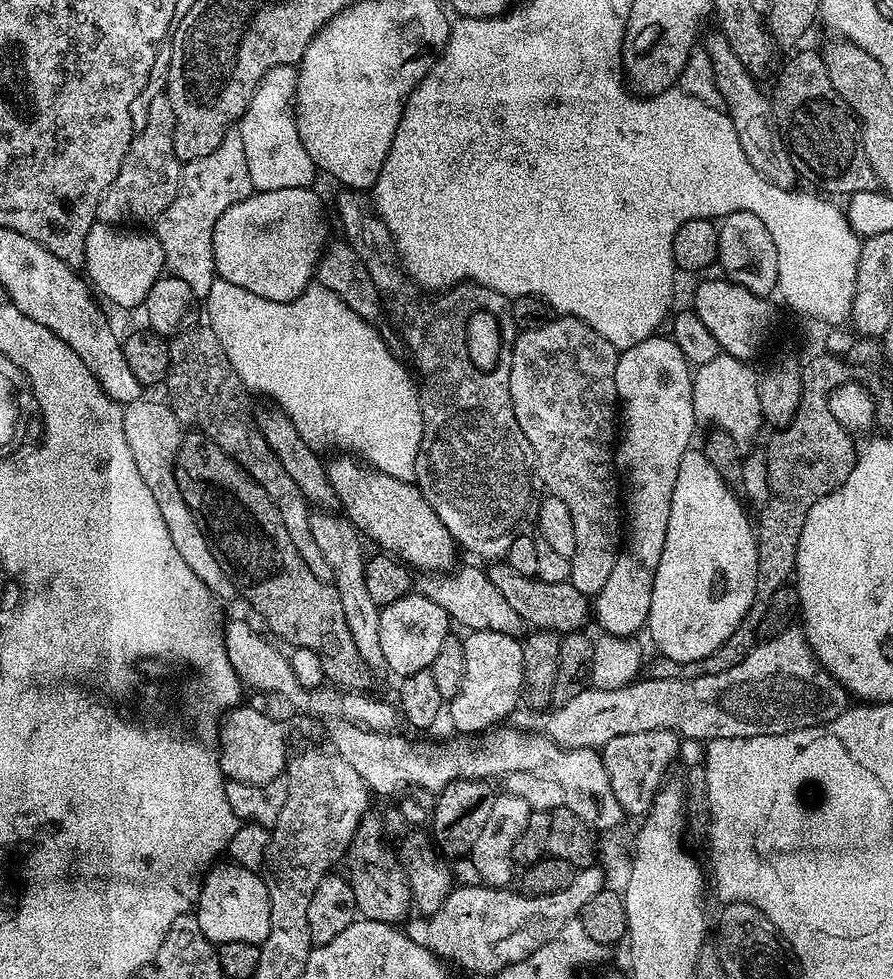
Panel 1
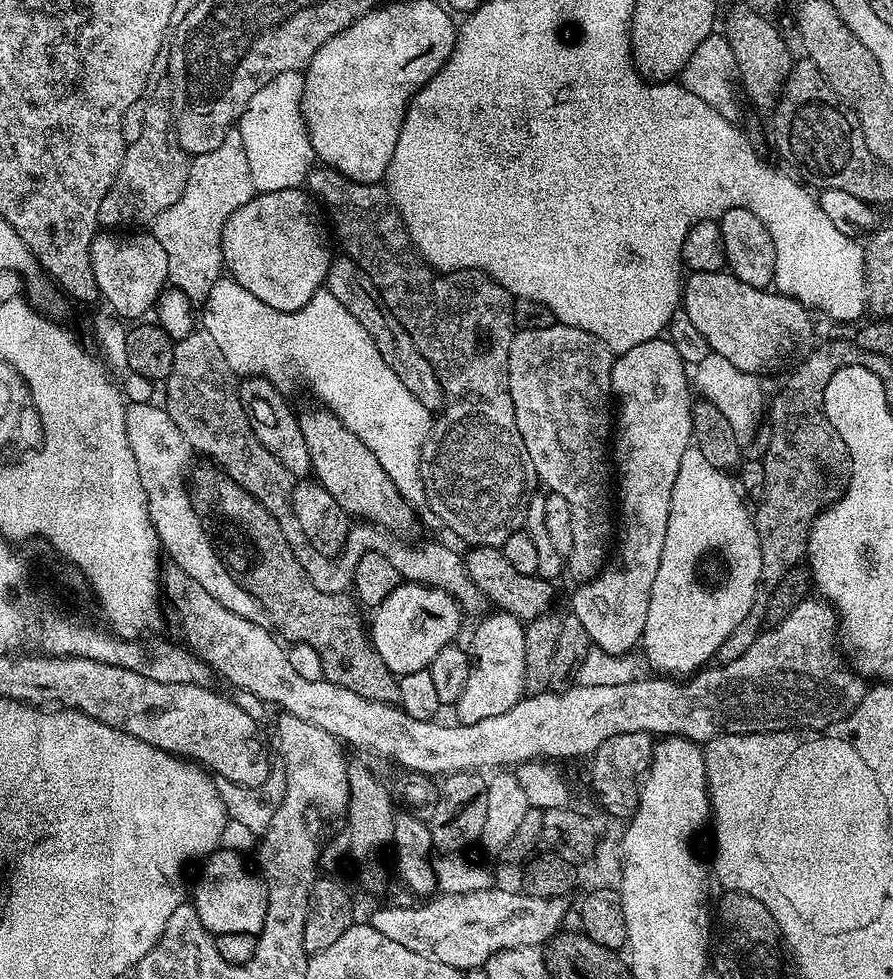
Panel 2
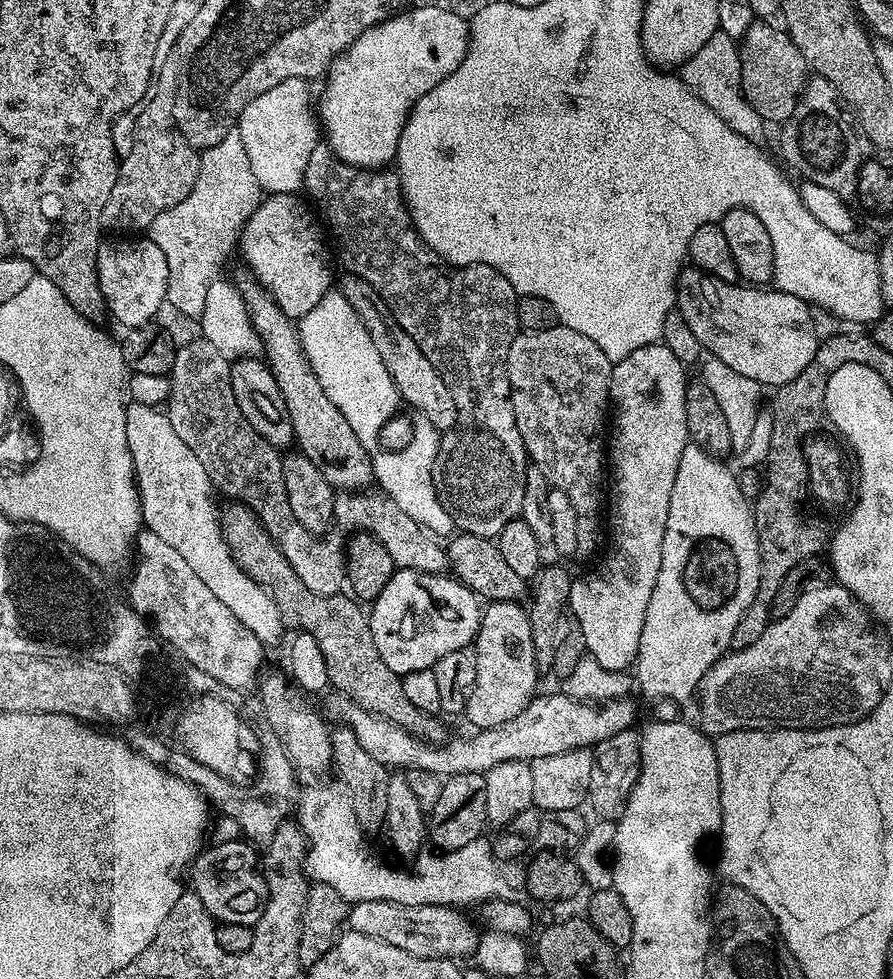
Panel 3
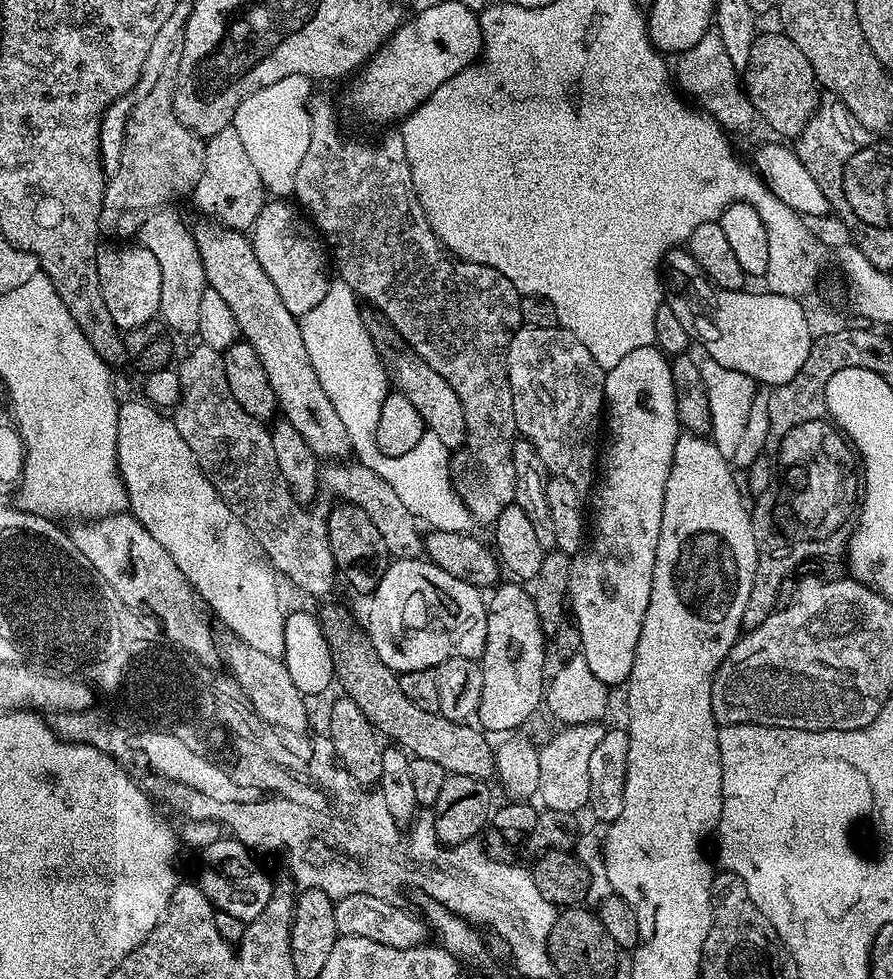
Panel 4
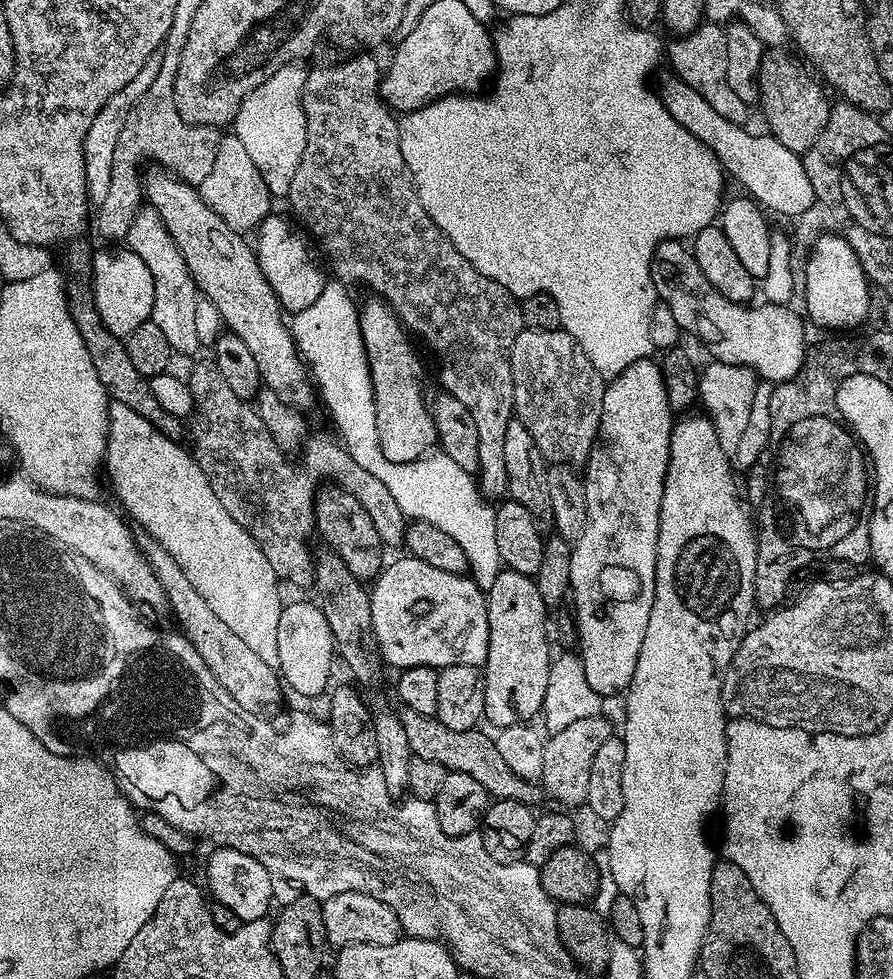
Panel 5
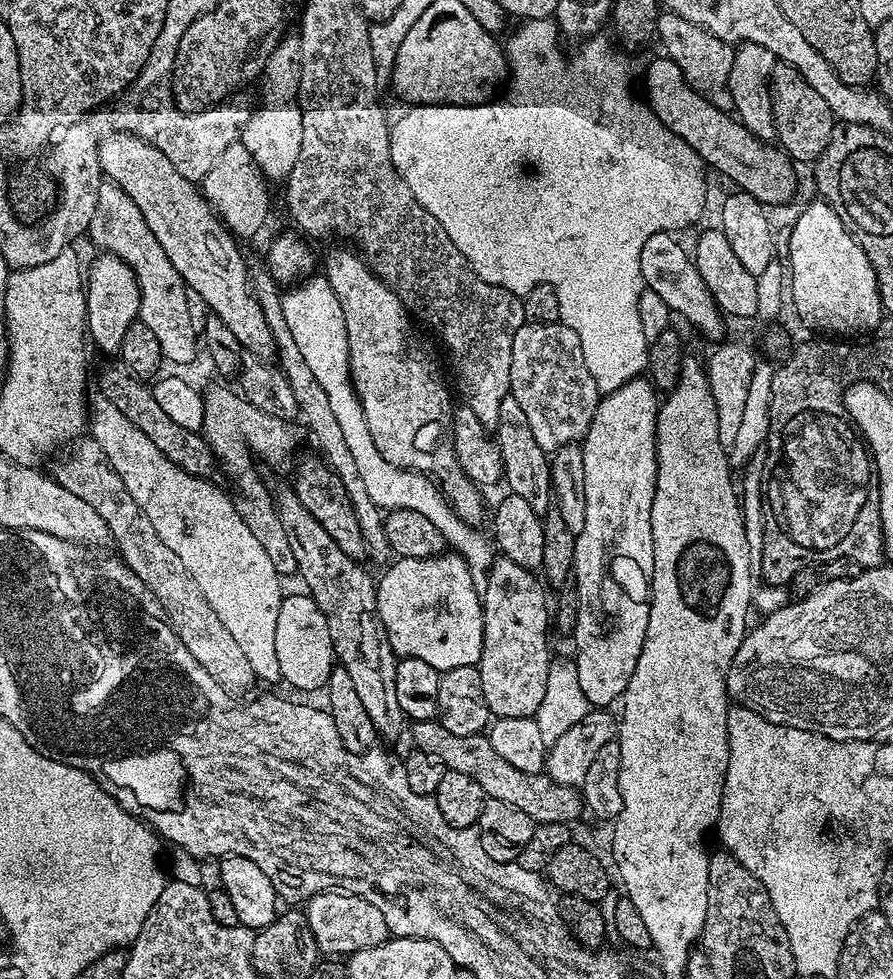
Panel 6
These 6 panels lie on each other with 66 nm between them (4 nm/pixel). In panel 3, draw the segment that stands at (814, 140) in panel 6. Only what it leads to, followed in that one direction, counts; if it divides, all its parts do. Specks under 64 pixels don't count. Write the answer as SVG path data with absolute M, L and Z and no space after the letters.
M754 22L748 27L746 34L740 37L738 47L742 62L742 90L746 102L750 102L750 106L754 106L754 110L758 110L758 114L762 114L765 122L772 123L773 120L776 126L780 126L794 114L794 106L802 94L804 85L810 79L810 69L802 50L798 50L798 46L794 46L787 31L777 28L772 25L772 22Z

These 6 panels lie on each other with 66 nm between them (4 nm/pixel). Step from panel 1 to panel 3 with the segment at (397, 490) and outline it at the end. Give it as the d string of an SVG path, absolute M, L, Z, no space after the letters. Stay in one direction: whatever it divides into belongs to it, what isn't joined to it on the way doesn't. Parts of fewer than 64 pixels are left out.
M245 278L244 281L239 281L238 287L240 296L248 307L248 315L252 317L252 328L260 339L263 359L274 374L274 382L278 382L278 390L282 390L286 410L290 414L290 426L294 426L295 447L306 458L310 458L310 462L314 462L318 470L322 470L322 478L326 478L333 489L367 489L374 480L368 447L358 438L358 434L354 434L354 429L350 422L346 422L342 410L338 410L338 406L330 402L330 394L322 390L322 382L318 382L318 374L314 374L304 347L300 344L297 325L255 280Z

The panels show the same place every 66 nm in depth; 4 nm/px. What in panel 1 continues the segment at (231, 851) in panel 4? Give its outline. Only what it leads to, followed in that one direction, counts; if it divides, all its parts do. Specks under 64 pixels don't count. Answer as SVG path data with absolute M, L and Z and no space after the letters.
M220 862L209 871L200 886L194 915L202 934L214 946L226 942L261 945L270 934L271 905L267 879L259 871L243 868L240 864Z

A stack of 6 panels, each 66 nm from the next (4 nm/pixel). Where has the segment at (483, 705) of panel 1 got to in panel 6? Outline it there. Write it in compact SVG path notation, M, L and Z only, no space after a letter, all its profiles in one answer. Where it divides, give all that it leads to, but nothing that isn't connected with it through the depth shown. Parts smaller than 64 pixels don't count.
M496 558L492 561L492 569L488 571L488 581L486 582L486 590L482 593L482 603L484 605L484 641L482 642L482 654L480 655L479 669L482 678L482 694L486 698L486 706L489 713L496 718L526 718L530 714L536 713L542 704L542 698L546 693L546 682L548 674L548 665L550 663L550 655L548 656L548 628L550 632L550 604L548 608L548 600L544 597L545 585L542 583L541 577L537 575L531 568L523 568L518 566L518 562L510 562L503 558Z

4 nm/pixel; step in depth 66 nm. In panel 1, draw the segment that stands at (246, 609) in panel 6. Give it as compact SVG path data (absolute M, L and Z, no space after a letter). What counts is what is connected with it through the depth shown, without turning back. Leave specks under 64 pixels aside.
M141 398L123 405L124 429L130 454L134 456L138 474L142 474L142 482L150 486L158 502L158 510L166 522L166 530L170 530L170 538L174 538L174 546L178 546L178 554L182 554L186 566L190 566L190 570L194 570L194 574L198 574L198 578L206 582L213 596L221 601L228 600L234 596L232 582L222 570L222 566L218 566L202 530L196 524L195 514L186 506L180 492L180 483L176 481L176 456L180 451L182 425L167 403L159 404L156 400L148 399Z

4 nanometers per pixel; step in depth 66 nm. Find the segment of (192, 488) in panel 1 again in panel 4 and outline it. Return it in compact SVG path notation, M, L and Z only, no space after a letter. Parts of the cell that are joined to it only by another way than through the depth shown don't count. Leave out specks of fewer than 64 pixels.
M324 608L318 612L318 619L332 651L335 683L344 687L343 695L349 696L358 706L358 710L366 714L377 733L385 737L388 735L392 739L389 741L403 748L409 757L438 762L438 766L442 766L445 773L479 780L493 779L496 753L493 745L488 745L489 737L479 727L468 722L459 724L439 712L421 710L414 706L414 702L408 701L406 694L402 694L399 675L391 672L382 662L382 658L378 658L367 631L360 630L360 633L356 633L346 609Z

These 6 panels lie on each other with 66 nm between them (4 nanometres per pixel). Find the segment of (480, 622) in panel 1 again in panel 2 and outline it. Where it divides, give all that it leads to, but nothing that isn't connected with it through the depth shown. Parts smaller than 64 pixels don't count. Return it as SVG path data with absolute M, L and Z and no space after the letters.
M356 522L350 528L346 556L349 556L349 561L355 562L359 556L377 552L390 558L394 570L398 570L401 581L428 584L432 588L446 590L459 602L465 613L485 611L483 608L486 606L486 599L470 578L461 553L456 553L454 549L447 548L444 544L407 544L404 540L407 539L389 532L387 528L381 528L379 524Z

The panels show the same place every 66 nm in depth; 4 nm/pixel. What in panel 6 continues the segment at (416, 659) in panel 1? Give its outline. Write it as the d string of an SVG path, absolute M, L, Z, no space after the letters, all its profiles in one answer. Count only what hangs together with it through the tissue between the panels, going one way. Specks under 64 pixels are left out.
M455 554L405 560L396 558L383 572L384 577L379 577L376 585L378 614L397 657L422 658L422 662L434 666L442 674L458 666L479 665L484 641L484 605L482 594L474 586L468 563L463 558Z

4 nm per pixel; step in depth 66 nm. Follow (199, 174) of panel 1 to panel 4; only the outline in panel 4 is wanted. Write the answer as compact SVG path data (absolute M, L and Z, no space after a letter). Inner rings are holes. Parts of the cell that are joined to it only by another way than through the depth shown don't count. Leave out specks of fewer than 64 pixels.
M231 127L207 137L204 153L206 166L202 170L202 178L198 178L198 186L192 191L191 203L196 203L205 217L226 222L227 227L235 232L251 229L264 208L266 193L262 178L258 178L258 170L250 163L246 149L238 139L238 130ZM172 210L154 212L146 218L138 233L138 244L150 250L161 267L162 286L159 315L173 333L195 337L200 331L198 318L202 311L202 294L208 279L202 266L202 258L196 249L196 242L189 225L180 221Z

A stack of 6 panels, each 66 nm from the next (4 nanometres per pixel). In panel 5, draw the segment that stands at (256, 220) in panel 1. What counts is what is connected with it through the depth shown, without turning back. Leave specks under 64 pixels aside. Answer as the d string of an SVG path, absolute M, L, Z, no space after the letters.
M269 214L264 217L255 233L257 236L256 240L254 239L254 251L262 274L266 274L266 282L270 282L274 294L280 300L281 309L285 313L295 314L306 310L306 306L311 306L316 301L318 294L322 294L326 287L326 280L319 262L316 261L317 249L313 241L287 215L285 216Z

